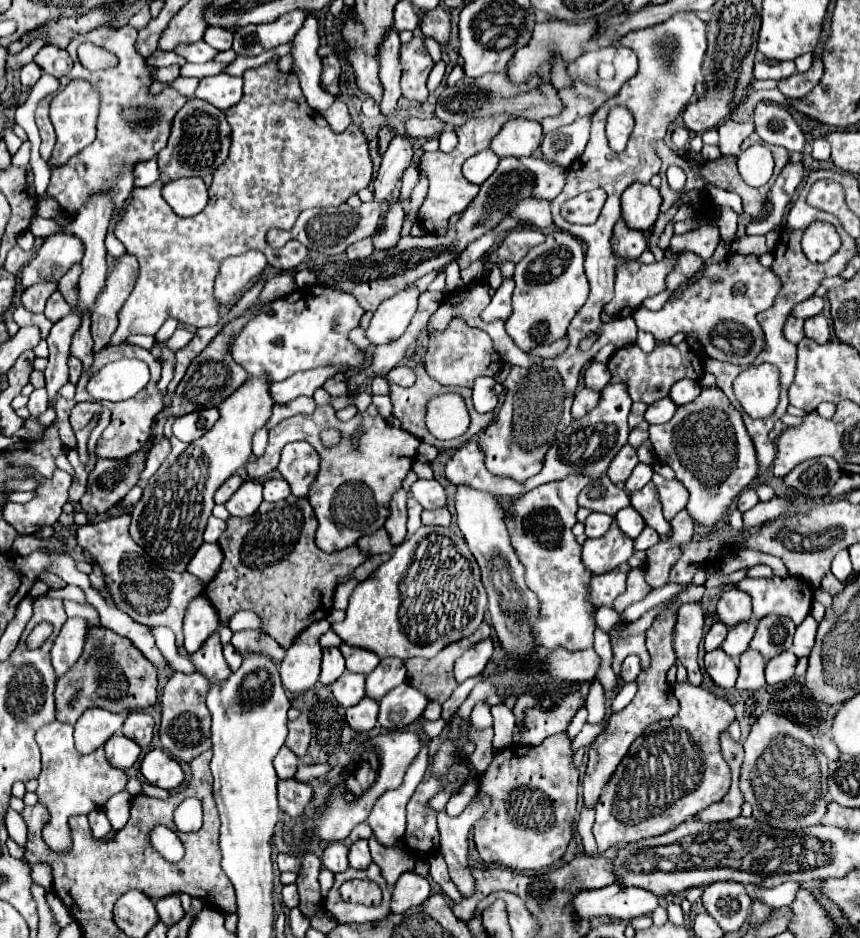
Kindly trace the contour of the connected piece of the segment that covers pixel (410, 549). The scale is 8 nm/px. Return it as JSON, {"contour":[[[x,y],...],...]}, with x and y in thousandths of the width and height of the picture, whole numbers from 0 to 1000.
{"contour":[[[490,561],[473,578],[459,582],[455,597],[443,601],[427,618],[422,618],[408,633],[406,646],[401,650],[401,661],[390,663],[387,674],[403,687],[415,691],[427,691],[441,701],[466,701],[478,699],[506,699],[520,687],[543,680],[555,672],[566,650],[566,633],[559,623],[557,603],[543,584],[538,571],[531,576],[524,563],[513,561]]]}

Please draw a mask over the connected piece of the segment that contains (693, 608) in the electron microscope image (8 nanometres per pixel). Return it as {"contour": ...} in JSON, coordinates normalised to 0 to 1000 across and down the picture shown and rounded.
{"contour":[[[813,642],[794,644],[787,650],[787,665],[783,672],[783,693],[787,699],[787,706],[792,706],[799,712],[801,727],[813,731],[817,727],[813,708],[810,708],[810,689],[817,680],[817,648]]]}

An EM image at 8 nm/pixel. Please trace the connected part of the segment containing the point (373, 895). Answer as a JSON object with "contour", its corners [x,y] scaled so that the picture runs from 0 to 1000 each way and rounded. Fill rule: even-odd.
{"contour":[[[406,938],[397,945],[397,955],[399,955],[401,962],[424,964],[424,966],[441,966],[443,947],[431,938]]]}

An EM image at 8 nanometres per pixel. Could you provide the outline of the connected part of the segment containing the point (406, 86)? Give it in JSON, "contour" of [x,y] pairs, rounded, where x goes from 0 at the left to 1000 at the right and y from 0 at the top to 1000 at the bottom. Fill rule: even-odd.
{"contour":[[[483,38],[478,45],[466,47],[466,68],[469,68],[469,81],[466,81],[466,98],[473,107],[494,109],[499,102],[497,96],[497,81],[503,72],[503,64],[492,47],[492,38]]]}

